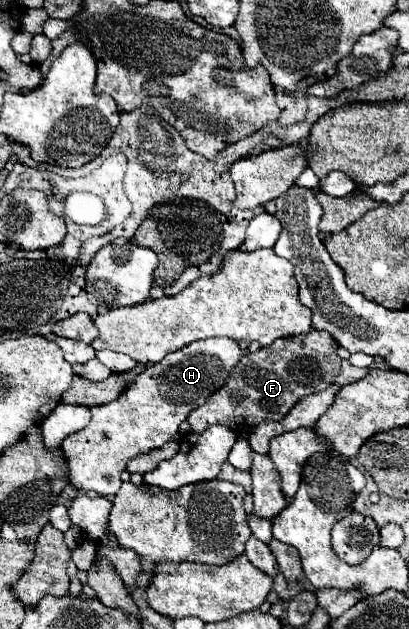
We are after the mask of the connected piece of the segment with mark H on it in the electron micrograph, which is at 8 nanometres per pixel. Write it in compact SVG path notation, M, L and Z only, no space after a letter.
M214 337L194 341L182 351L166 355L160 363L150 365L138 375L134 387L126 389L116 401L92 407L88 427L66 437L62 451L68 463L68 477L76 489L96 491L110 497L120 489L120 473L136 455L158 449L176 437L178 427L188 413L200 407L214 391L218 391L232 367L240 361L242 351L234 339Z

